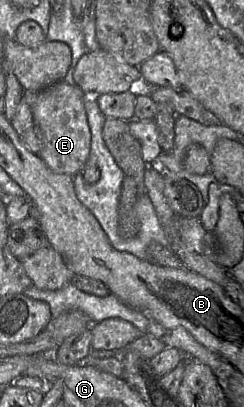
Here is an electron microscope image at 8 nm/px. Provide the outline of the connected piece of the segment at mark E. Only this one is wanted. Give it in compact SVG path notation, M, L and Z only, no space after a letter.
M58 81L34 93L31 108L34 125L43 135L43 146L37 154L52 171L75 176L82 173L90 154L91 133L84 107L85 93L75 84Z

